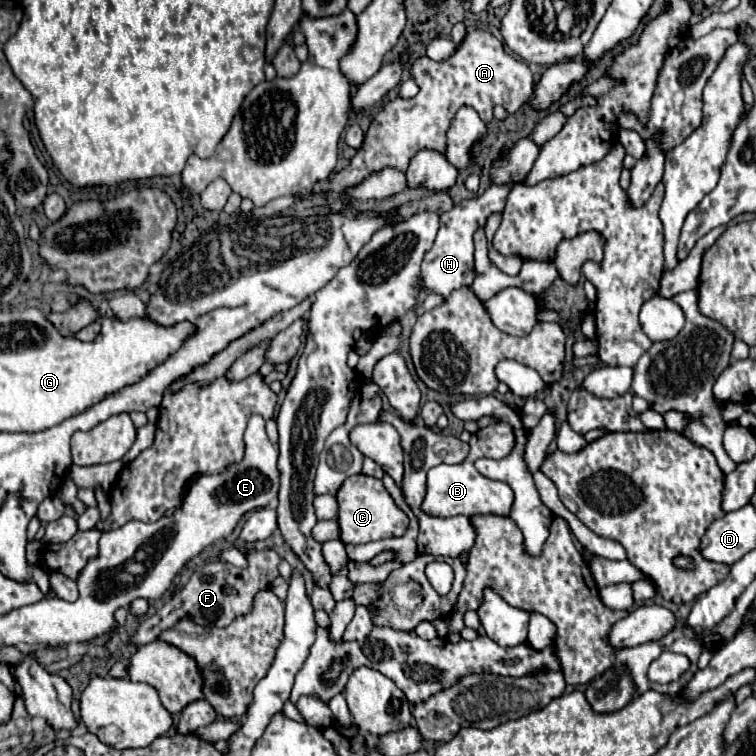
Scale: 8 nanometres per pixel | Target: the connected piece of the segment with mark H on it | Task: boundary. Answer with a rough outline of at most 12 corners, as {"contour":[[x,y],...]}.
{"contour":[[515,182],[441,214],[421,264],[421,288],[451,294],[469,286],[473,234],[505,208]]}

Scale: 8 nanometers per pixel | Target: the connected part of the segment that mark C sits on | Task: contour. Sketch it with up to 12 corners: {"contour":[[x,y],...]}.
{"contour":[[349,476],[337,492],[345,544],[403,536],[409,518],[383,482]]}

